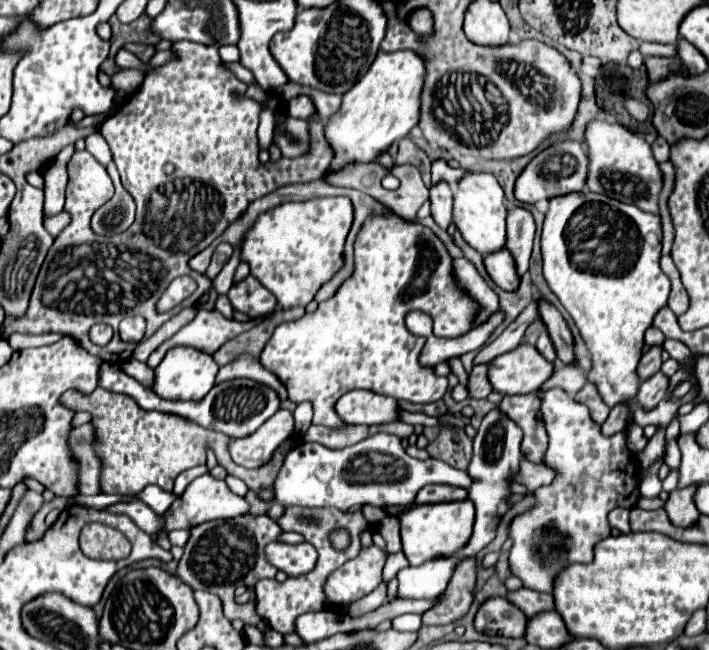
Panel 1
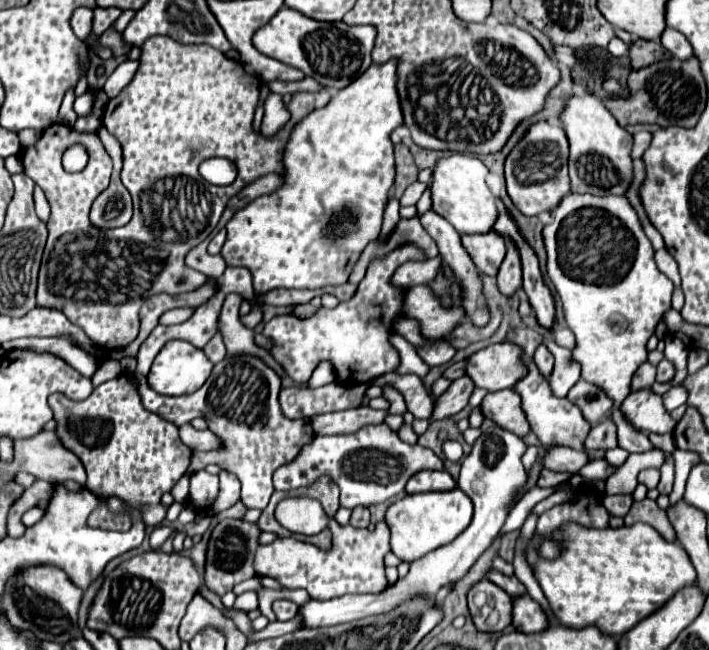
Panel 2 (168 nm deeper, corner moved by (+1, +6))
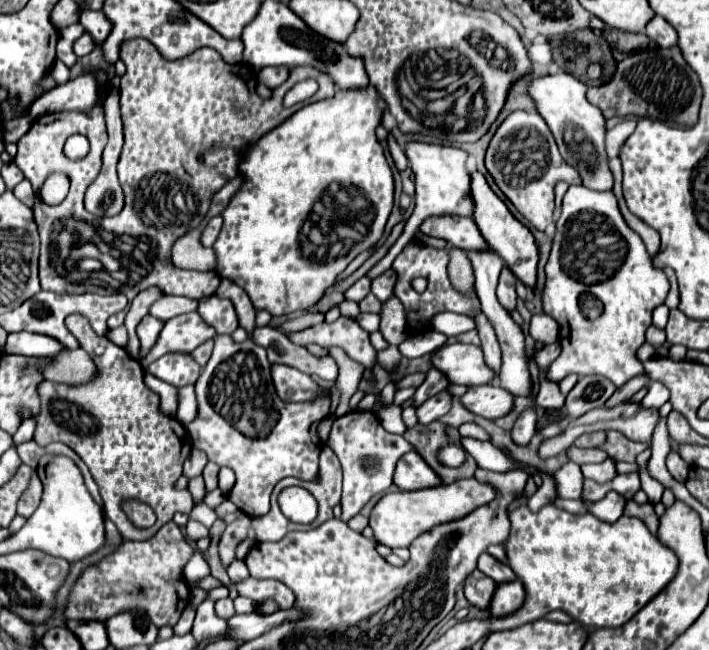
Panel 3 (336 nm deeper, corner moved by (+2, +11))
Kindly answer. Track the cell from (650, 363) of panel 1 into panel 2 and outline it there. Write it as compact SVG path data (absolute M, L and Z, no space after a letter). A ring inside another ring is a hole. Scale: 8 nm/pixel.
M645 362L639 366L639 370L635 372L633 376L633 382L631 382L631 390L643 390L643 388L649 388L651 384L655 382L655 366Z

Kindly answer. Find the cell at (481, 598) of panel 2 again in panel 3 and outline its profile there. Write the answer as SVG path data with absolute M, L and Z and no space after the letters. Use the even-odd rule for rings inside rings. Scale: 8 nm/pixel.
M474 569L464 583L464 595L470 601L470 605L488 611L490 603L492 603L492 593L496 591L496 581L492 581L490 577L486 577L484 573L480 573L478 569Z

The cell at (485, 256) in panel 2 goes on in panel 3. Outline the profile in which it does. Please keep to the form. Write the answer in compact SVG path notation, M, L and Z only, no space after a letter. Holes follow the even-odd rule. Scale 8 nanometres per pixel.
M452 215L428 217L420 225L420 231L432 237L440 237L464 251L488 249L488 245L484 245L484 237L480 237L480 229L476 229L476 223L468 217L452 217Z

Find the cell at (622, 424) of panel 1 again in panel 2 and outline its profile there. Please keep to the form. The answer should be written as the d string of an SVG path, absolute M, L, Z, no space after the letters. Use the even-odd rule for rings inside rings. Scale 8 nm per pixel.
M605 418L605 422L599 422L593 426L583 442L587 450L609 450L617 446L617 428L611 418Z

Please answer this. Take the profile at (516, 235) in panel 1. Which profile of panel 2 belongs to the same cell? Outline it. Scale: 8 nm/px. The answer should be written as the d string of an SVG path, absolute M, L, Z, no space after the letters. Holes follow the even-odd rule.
M509 240L505 242L507 242L507 256L497 272L497 286L499 286L499 292L509 298L521 290L521 258L513 242Z

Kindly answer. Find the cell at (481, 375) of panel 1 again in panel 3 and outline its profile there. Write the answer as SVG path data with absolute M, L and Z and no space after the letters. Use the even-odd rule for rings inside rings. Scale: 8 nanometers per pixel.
M444 389L444 391L436 393L434 397L426 399L426 401L416 409L418 423L428 425L428 423L440 419L442 415L446 415L450 409L452 409L452 393L450 393L448 389Z

